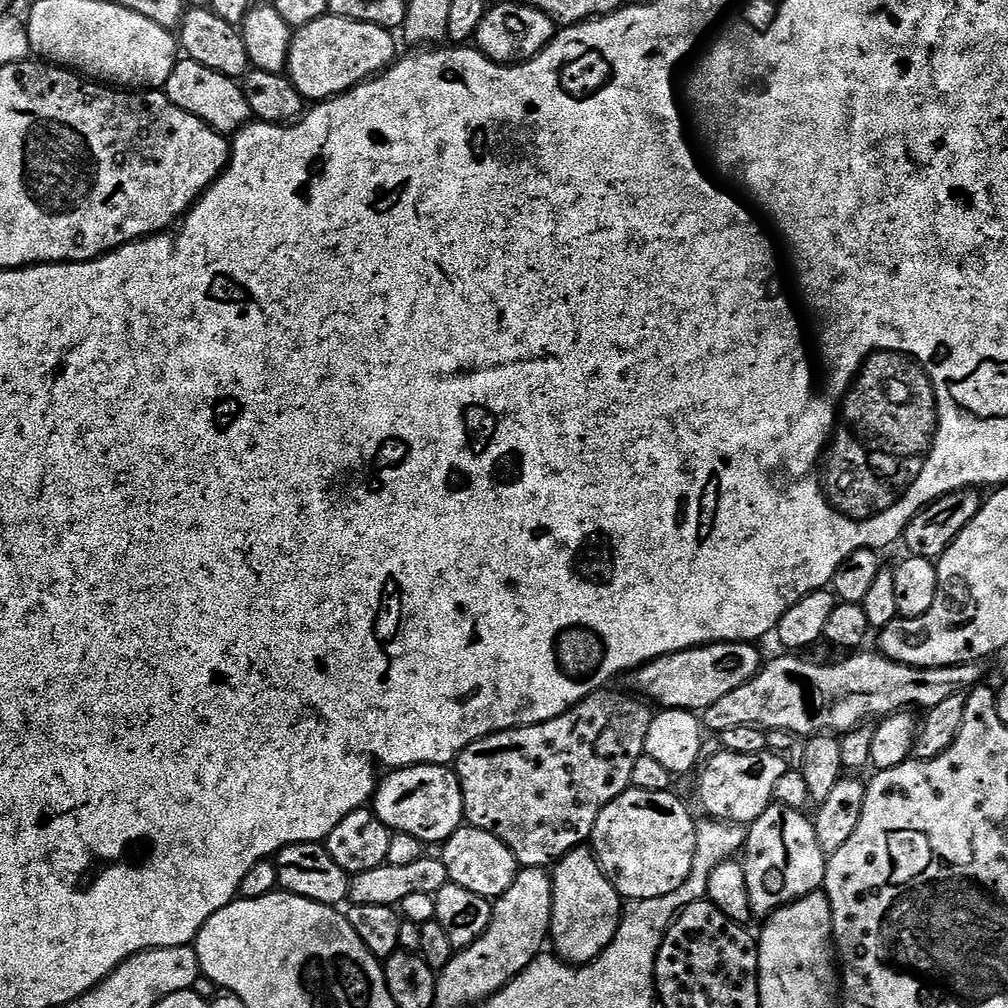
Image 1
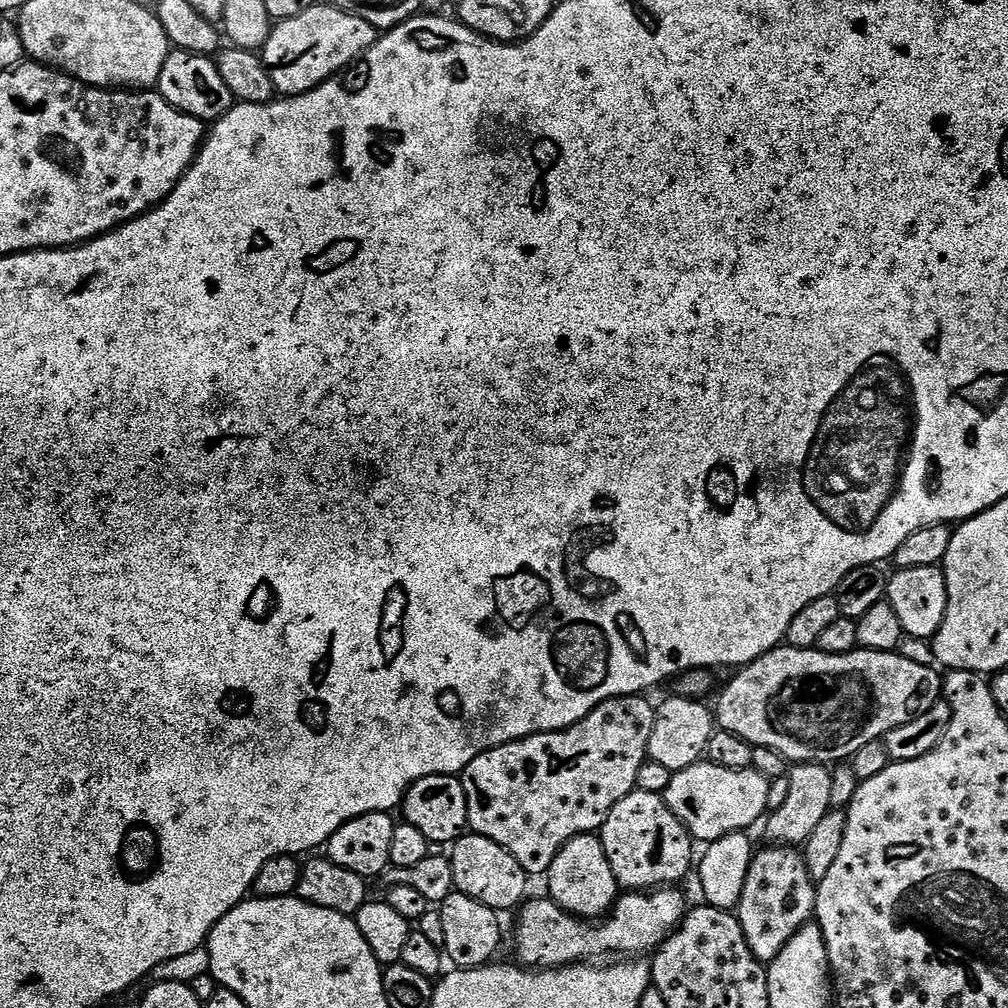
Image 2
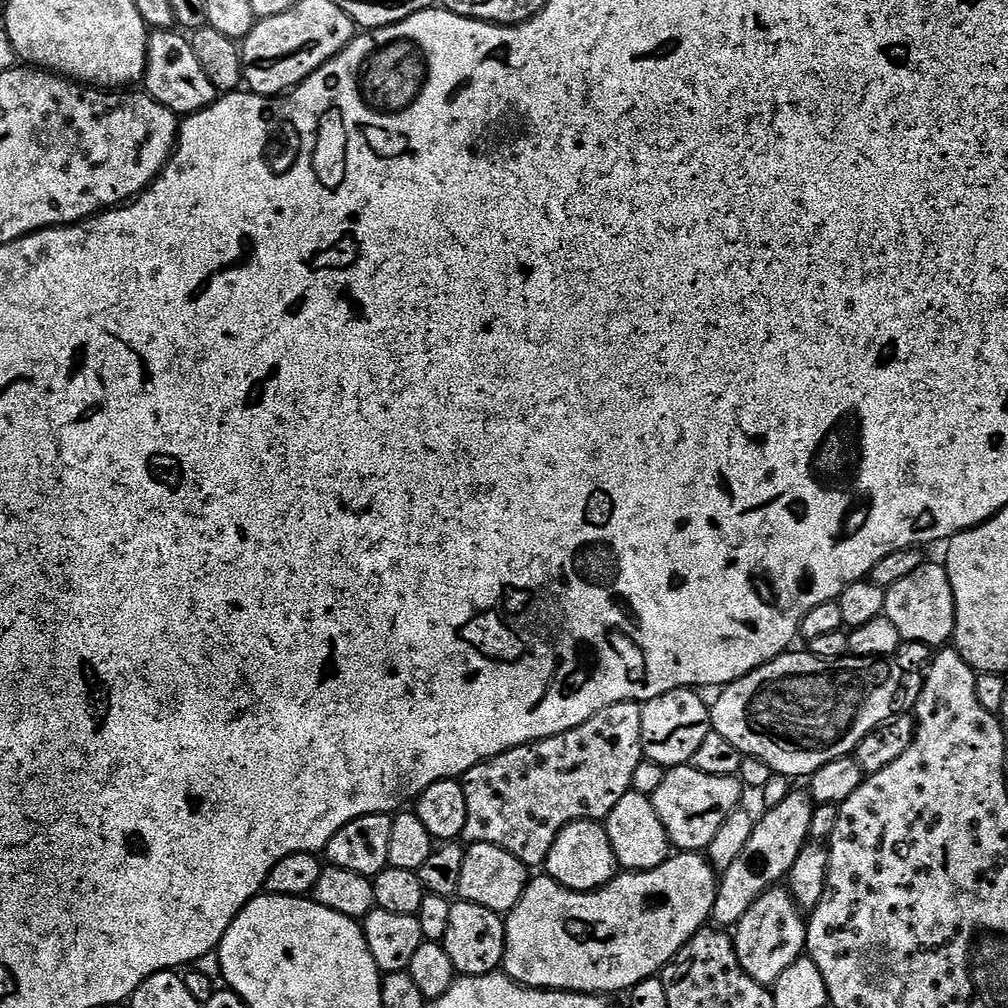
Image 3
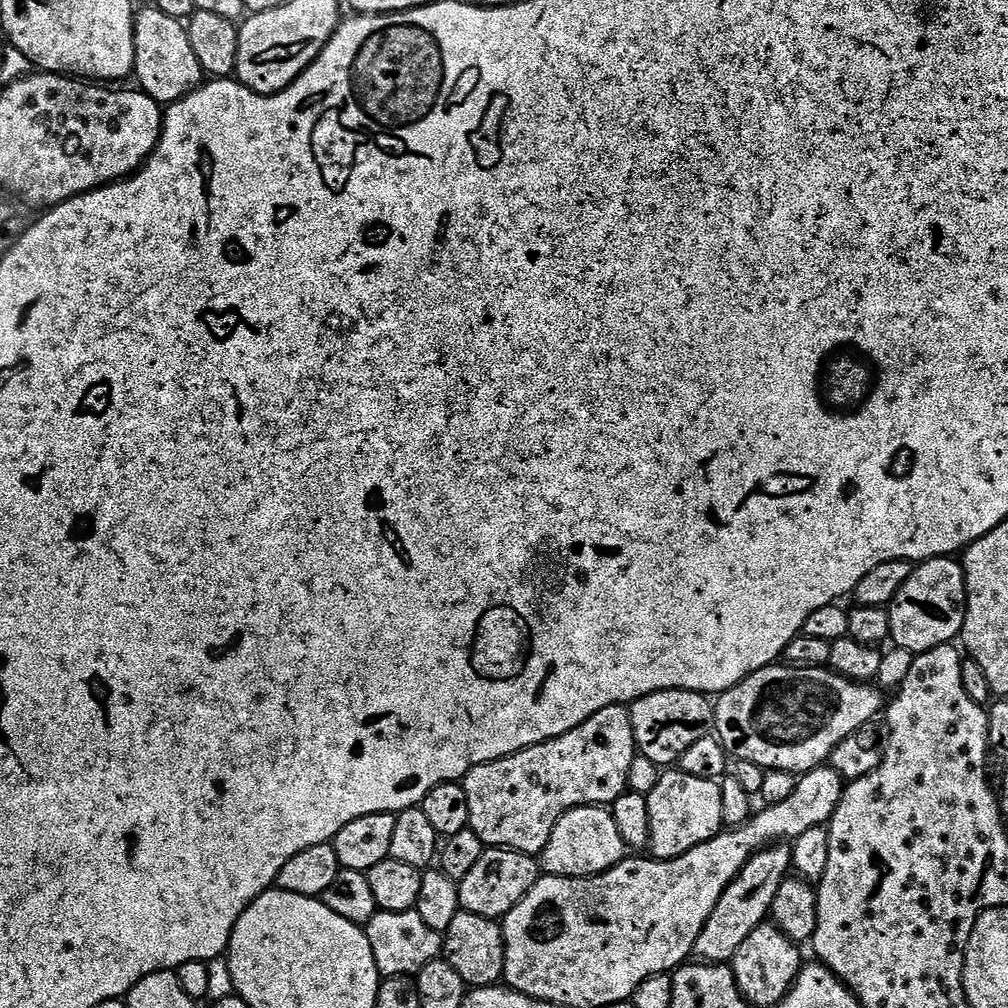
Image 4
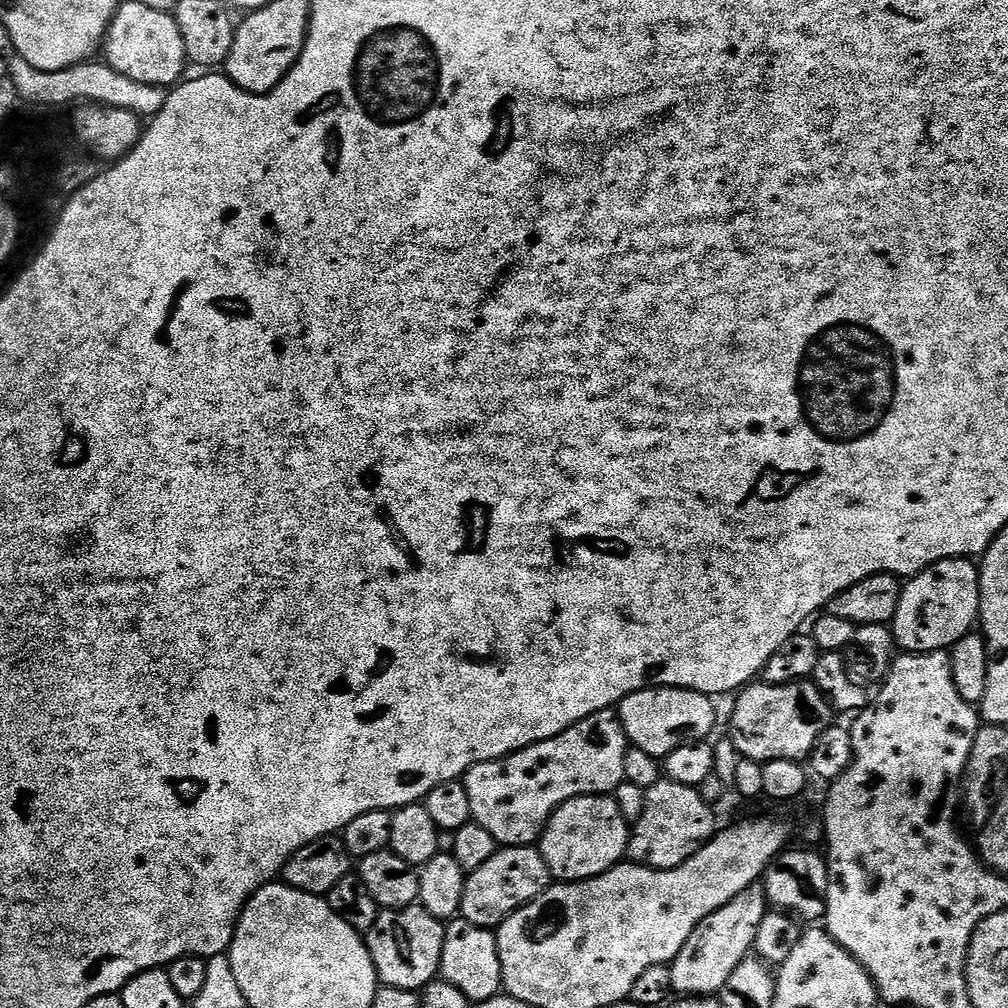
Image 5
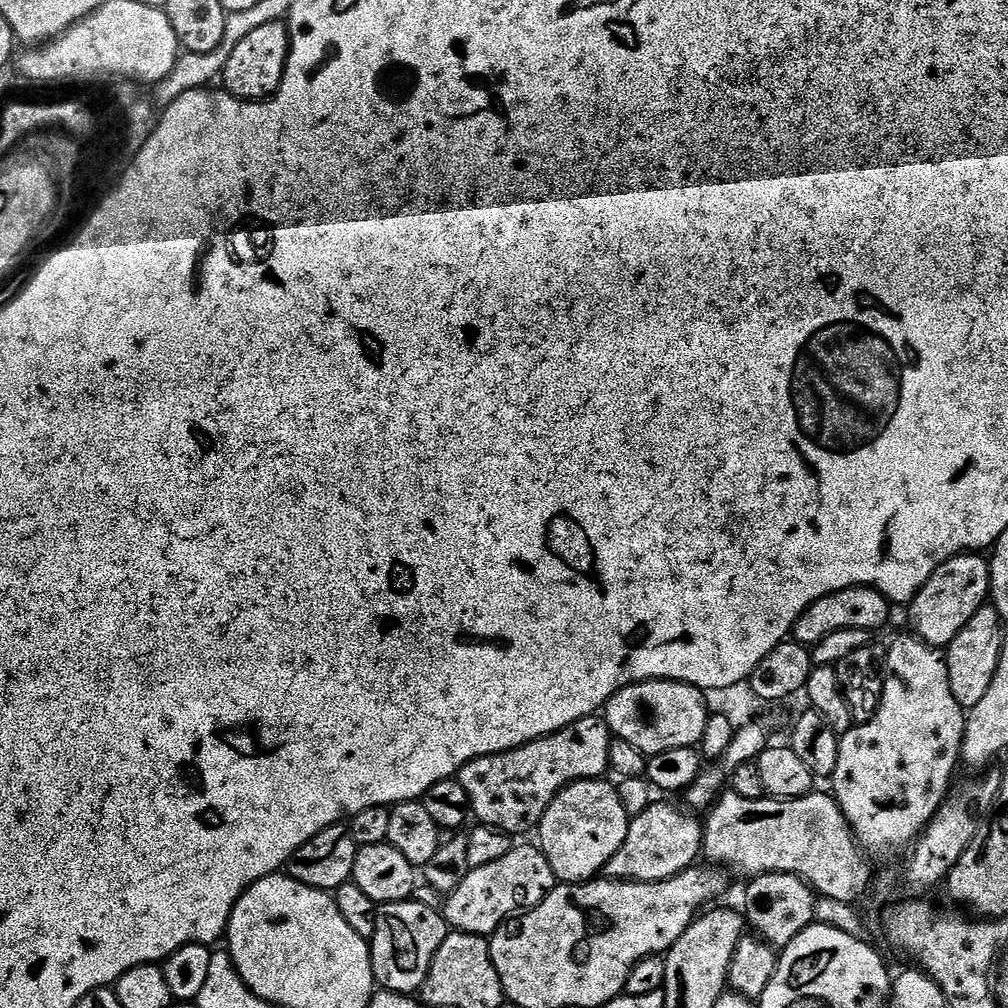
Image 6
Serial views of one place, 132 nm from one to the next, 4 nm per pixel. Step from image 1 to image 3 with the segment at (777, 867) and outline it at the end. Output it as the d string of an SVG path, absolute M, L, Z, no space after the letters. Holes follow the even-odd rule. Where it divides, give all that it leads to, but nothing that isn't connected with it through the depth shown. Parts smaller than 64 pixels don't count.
M787 887L767 888L734 926L734 939L742 970L746 970L754 982L775 986L778 978L805 955L808 943L805 913L796 905L796 899Z

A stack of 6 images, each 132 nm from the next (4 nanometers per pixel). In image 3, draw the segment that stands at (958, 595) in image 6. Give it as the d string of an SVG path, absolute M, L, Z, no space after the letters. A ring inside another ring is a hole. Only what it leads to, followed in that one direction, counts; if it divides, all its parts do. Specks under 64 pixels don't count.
M925 562L914 570L914 574L906 574L902 582L894 582L894 586L887 588L884 593L884 615L894 622L894 626L898 626L901 641L947 645L956 631L956 599L947 567L943 563Z

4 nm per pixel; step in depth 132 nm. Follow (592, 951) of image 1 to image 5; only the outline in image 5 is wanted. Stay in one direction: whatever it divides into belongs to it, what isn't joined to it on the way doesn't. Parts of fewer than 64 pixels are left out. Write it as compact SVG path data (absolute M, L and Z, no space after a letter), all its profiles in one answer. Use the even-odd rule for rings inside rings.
M611 795L579 796L550 817L538 847L557 881L589 880L610 871L625 859L629 835L630 824Z

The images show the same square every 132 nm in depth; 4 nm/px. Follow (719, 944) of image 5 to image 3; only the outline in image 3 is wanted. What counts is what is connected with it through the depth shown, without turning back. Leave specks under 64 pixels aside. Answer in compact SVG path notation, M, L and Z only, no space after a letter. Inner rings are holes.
M793 790L783 802L767 809L765 816L756 820L750 842L746 842L742 854L734 858L734 866L723 869L719 877L710 917L713 925L731 929L767 888L777 887L787 877L790 866L794 866L798 854L802 854L804 845L809 843L813 809L814 801L807 791Z

